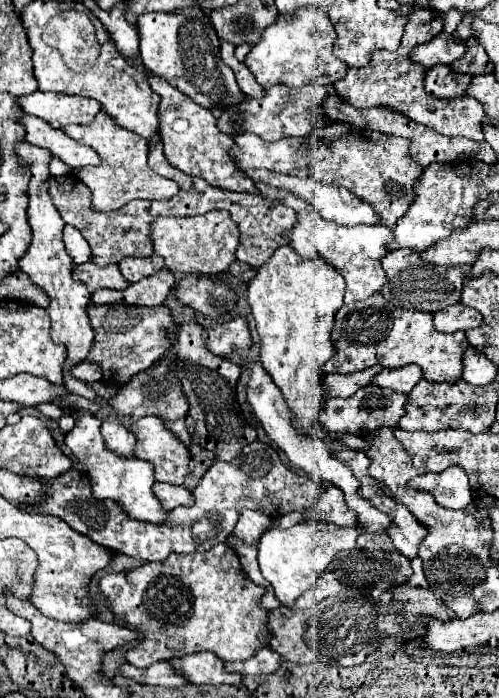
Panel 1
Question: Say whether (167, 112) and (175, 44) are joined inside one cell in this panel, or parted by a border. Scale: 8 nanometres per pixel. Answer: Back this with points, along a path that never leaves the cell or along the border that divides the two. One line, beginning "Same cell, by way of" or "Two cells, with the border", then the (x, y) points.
Two cells, with the border (147, 72), (168, 82), (173, 88), (176, 87), (178, 91), (192, 99), (194, 103), (201, 104), (206, 109), (211, 109)

